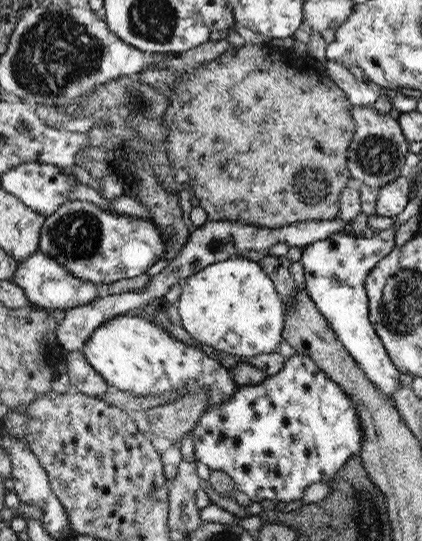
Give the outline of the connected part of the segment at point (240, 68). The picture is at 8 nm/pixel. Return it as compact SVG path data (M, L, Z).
M253 45L230 47L217 58L199 65L183 74L175 84L175 98L170 107L164 111L163 124L167 126L166 153L174 170L184 169L189 174L188 184L199 199L200 206L206 211L208 221L233 222L251 224L257 227L279 229L293 223L317 220L325 221L339 217L339 198L353 181L347 168L347 148L356 130L355 122L350 114L351 102L343 91L326 72L325 66L317 59L305 56L300 58L291 52L276 49L272 45Z

